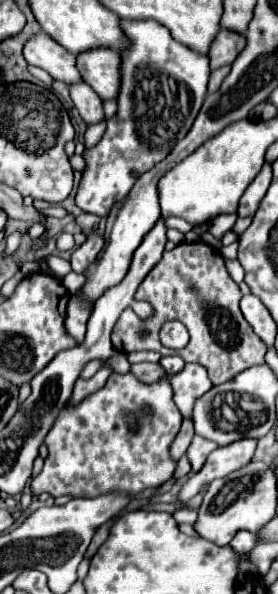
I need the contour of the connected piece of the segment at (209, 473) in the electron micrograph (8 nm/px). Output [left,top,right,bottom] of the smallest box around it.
[180,439,258,501]

